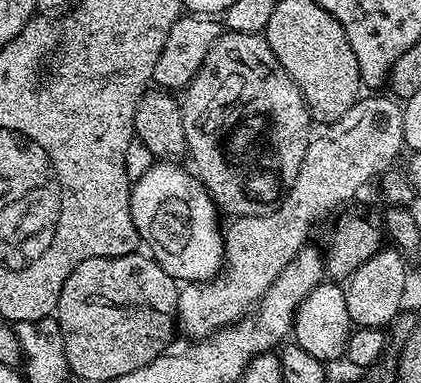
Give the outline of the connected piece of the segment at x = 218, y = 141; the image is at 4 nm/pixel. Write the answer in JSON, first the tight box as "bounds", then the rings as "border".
{"bounds":[180,31,314,217],"border":[[[221,31],[206,62],[196,77],[183,89],[180,100],[182,131],[186,133],[186,156],[192,159],[191,171],[216,201],[216,207],[225,217],[248,216],[258,204],[247,193],[240,176],[224,157],[226,141],[232,129],[249,116],[267,121],[272,134],[272,164],[281,185],[290,186],[302,170],[308,143],[314,135],[314,121],[298,82],[286,74],[282,62],[274,58],[268,39],[258,32]]]}

